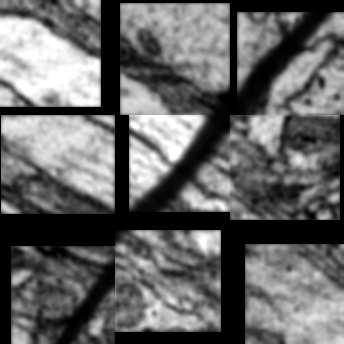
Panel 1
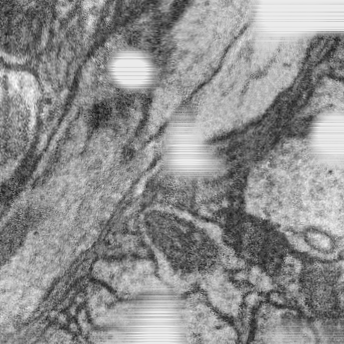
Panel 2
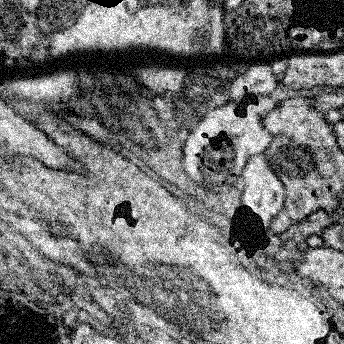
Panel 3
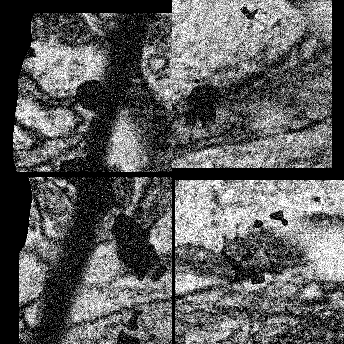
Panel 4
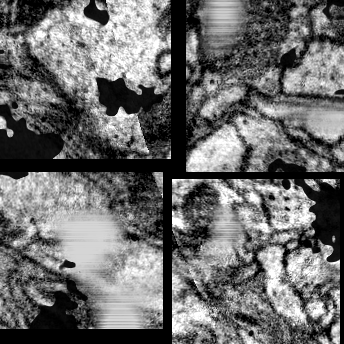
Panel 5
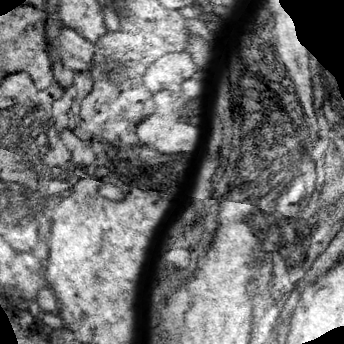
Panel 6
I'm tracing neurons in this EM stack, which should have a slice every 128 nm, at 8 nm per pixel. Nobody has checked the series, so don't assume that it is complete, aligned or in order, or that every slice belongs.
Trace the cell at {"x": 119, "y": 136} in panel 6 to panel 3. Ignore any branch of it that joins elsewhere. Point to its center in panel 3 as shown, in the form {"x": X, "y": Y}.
{"x": 304, "y": 153}

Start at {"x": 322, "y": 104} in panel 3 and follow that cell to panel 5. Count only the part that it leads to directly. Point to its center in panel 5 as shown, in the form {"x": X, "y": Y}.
{"x": 273, "y": 111}

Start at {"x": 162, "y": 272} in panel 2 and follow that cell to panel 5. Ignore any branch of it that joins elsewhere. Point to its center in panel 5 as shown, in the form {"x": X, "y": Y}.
{"x": 194, "y": 196}

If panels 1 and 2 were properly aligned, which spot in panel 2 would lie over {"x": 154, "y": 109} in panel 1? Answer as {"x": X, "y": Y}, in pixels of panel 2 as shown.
{"x": 227, "y": 142}

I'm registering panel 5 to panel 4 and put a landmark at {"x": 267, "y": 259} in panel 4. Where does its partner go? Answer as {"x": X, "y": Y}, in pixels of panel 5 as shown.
{"x": 54, "y": 264}

